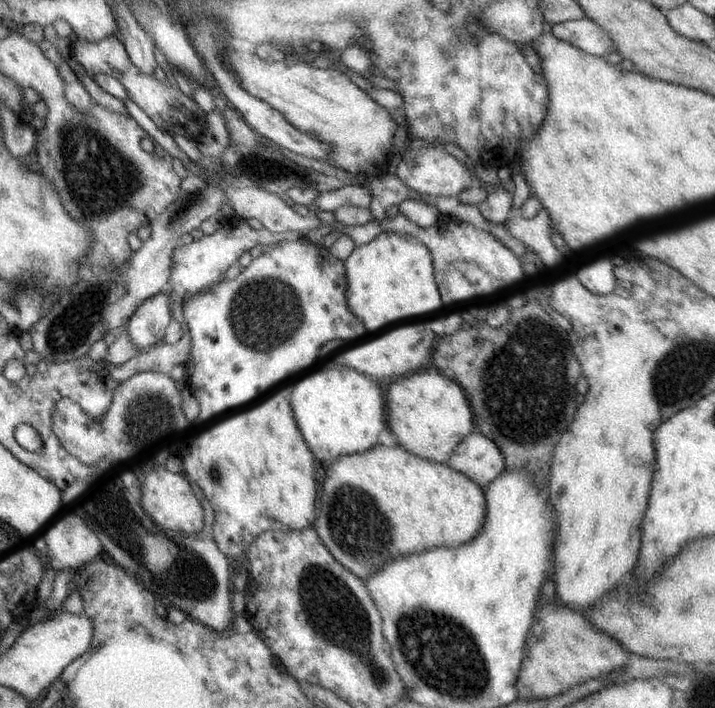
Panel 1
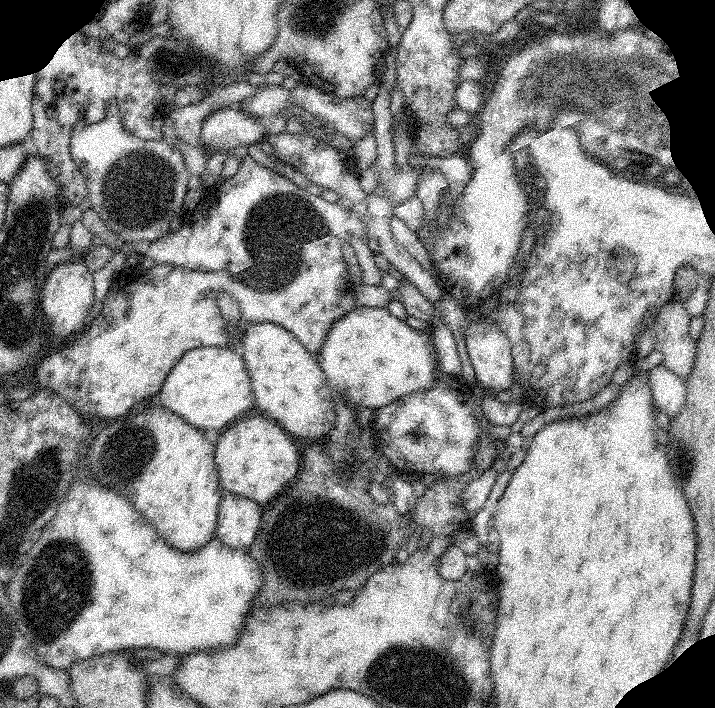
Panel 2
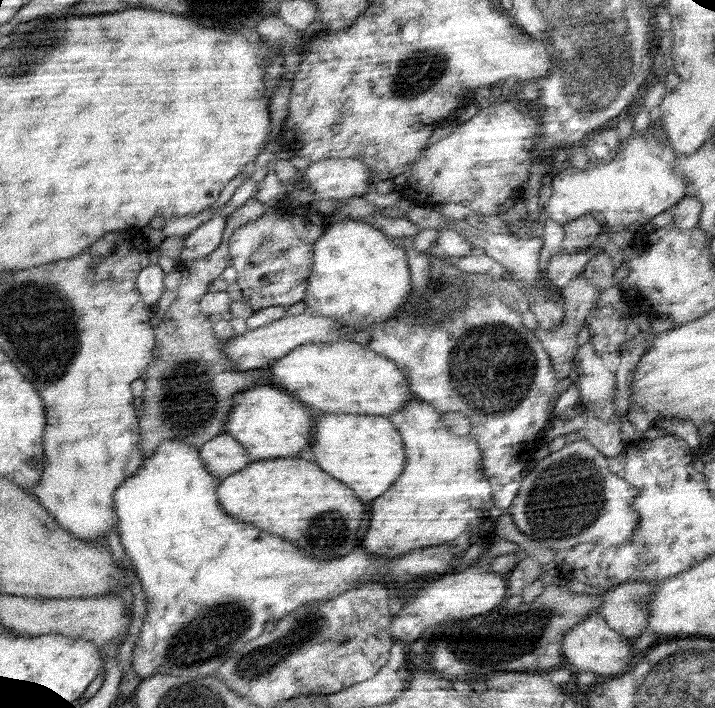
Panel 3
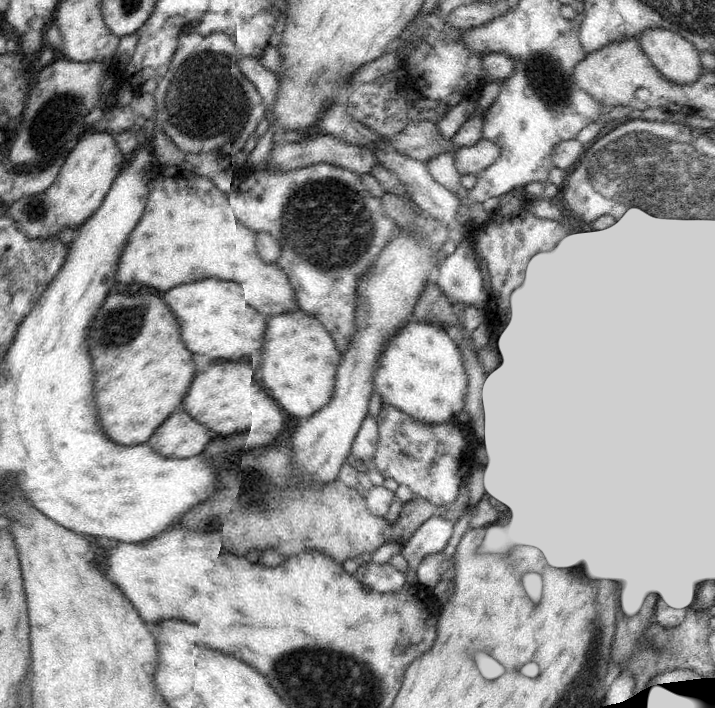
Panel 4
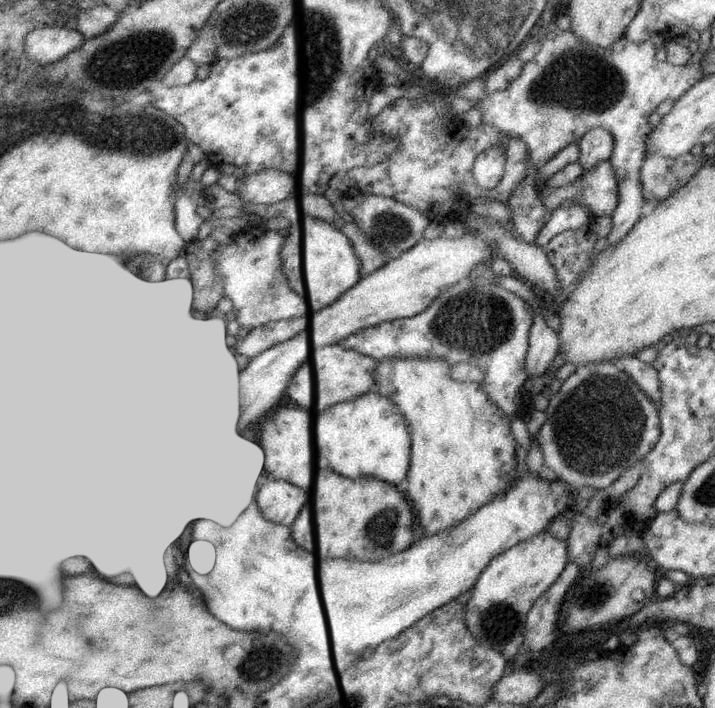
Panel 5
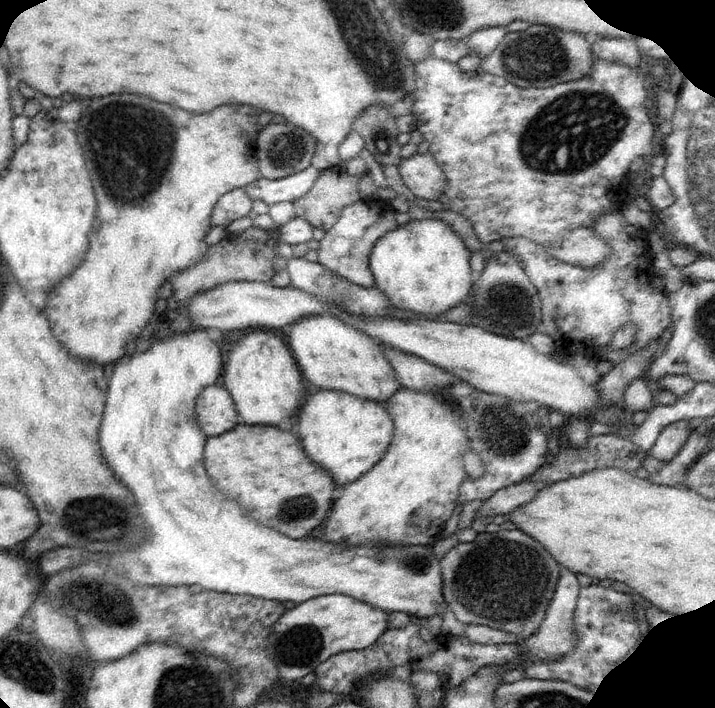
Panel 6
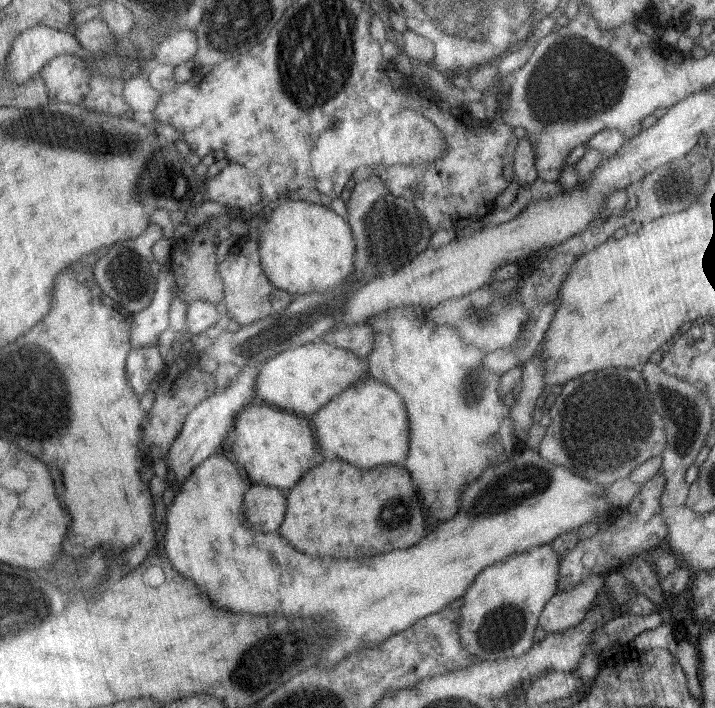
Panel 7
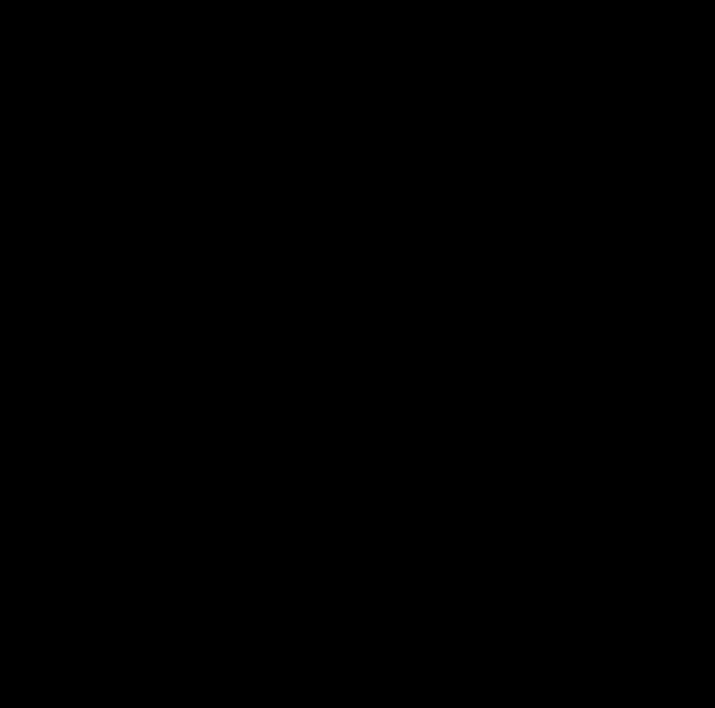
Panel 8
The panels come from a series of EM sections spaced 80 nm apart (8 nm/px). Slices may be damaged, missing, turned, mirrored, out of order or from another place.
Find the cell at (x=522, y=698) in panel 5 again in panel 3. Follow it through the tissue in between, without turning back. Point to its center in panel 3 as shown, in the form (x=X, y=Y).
(x=386, y=686)

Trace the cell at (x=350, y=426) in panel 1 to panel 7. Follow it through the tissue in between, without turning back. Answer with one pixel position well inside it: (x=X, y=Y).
(x=366, y=424)

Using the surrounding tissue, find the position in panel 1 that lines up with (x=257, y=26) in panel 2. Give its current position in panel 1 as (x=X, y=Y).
(x=83, y=235)

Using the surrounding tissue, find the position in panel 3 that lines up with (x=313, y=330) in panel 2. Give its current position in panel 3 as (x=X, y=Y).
(x=398, y=340)

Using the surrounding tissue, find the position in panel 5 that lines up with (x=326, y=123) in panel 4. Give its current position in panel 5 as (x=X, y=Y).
(x=570, y=306)

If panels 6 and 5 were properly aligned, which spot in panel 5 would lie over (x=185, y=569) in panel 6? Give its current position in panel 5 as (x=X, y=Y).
(x=345, y=641)

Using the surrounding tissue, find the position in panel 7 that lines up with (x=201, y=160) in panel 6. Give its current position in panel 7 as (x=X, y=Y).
(x=85, y=352)

